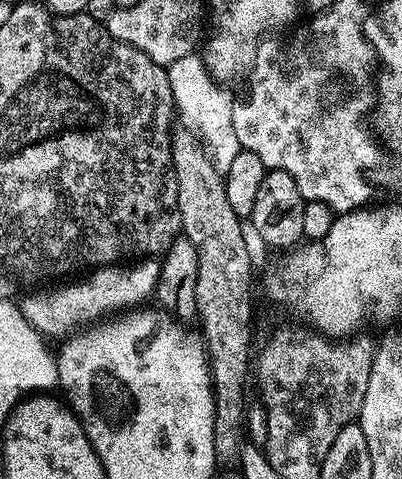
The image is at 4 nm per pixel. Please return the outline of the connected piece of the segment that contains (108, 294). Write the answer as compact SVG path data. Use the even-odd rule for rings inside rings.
M141 258L136 262L126 263L124 266L102 266L92 269L86 276L89 276L86 280L65 284L62 288L51 289L50 292L30 291L25 294L30 294L30 296L22 295L19 307L29 325L46 338L52 338L52 336L65 338L86 326L96 325L100 321L97 320L100 316L109 318L114 314L136 309L144 305L141 303L148 296L152 297L156 293L157 283L161 277L161 260ZM125 266L126 268L121 268Z

